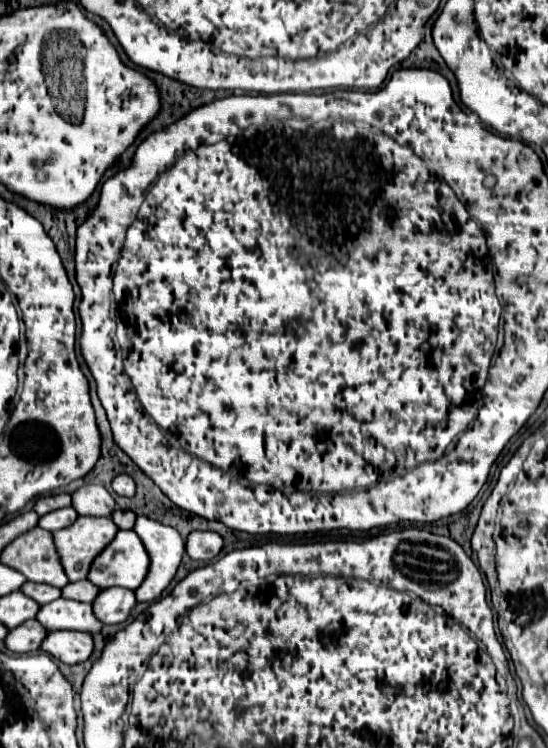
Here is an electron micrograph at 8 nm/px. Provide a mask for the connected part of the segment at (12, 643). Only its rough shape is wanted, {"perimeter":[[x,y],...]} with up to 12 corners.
{"perimeter":[[37,620],[7,634],[5,648],[17,654],[39,650],[47,630]]}

